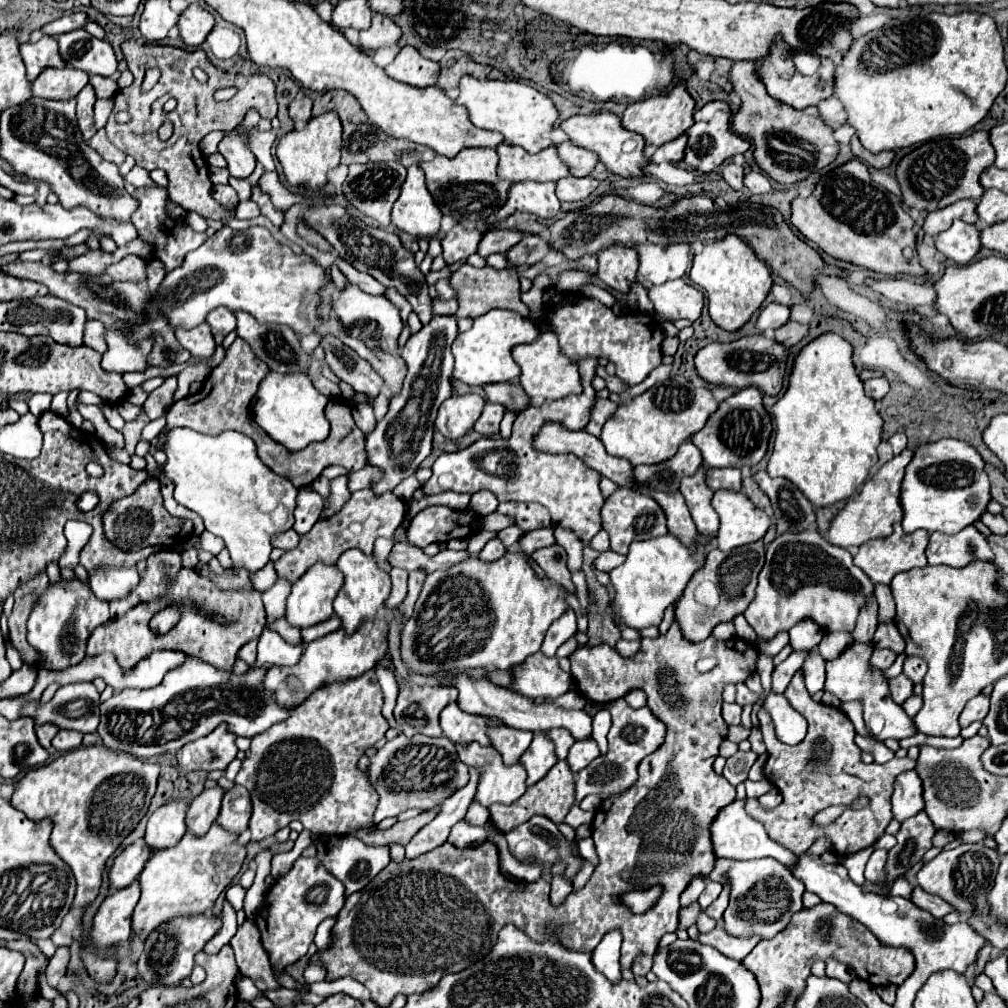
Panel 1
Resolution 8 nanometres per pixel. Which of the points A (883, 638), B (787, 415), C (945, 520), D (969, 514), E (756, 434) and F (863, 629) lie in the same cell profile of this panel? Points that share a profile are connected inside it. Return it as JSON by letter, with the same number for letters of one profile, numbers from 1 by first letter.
{"A":1,"B":2,"C":3,"D":3,"E":4,"F":5}

